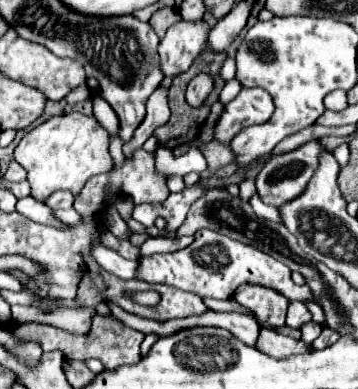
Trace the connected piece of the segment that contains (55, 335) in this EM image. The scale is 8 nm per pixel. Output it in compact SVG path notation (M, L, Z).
M94 314L92 318L92 326L86 334L74 334L70 330L58 328L58 326L50 326L50 324L36 324L36 322L28 322L20 326L20 334L24 334L24 338L32 338L38 340L42 344L44 352L52 352L52 350L60 350L68 360L86 360L86 358L98 358L104 362L104 366L108 370L112 370L112 366L120 366L120 364L132 364L132 362L140 362L142 352L140 352L140 344L144 340L144 334L126 326L124 322L116 320L114 316L100 316Z

